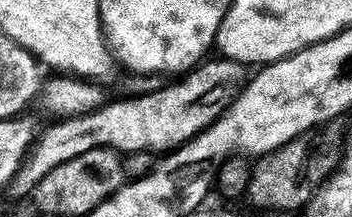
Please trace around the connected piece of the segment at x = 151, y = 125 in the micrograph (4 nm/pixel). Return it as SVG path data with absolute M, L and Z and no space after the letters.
M222 57L213 60L204 62L178 80L181 82L159 90L156 95L110 102L109 141L113 141L113 149L124 150L128 154L142 154L149 151L147 149L159 148L171 153L222 117L259 71L254 62Z

